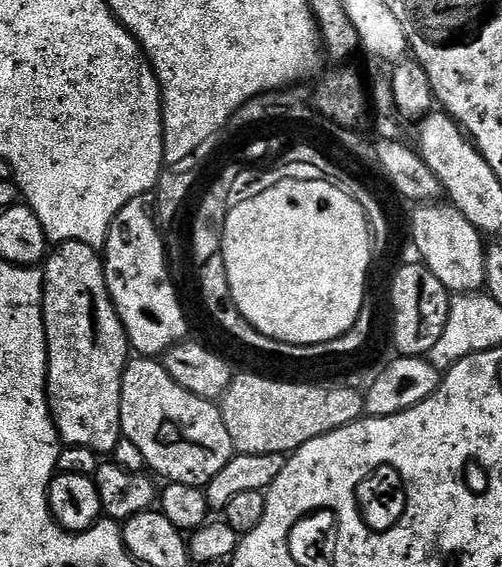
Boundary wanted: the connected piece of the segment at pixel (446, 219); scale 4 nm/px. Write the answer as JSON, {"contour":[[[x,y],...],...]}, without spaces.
{"contour":[[[422,204],[418,211],[410,218],[410,234],[414,237],[414,246],[418,249],[421,265],[427,266],[451,292],[473,294],[481,291],[486,285],[484,260],[486,259],[486,246],[483,235],[478,233],[476,227],[468,224],[464,216],[452,205]]]}

